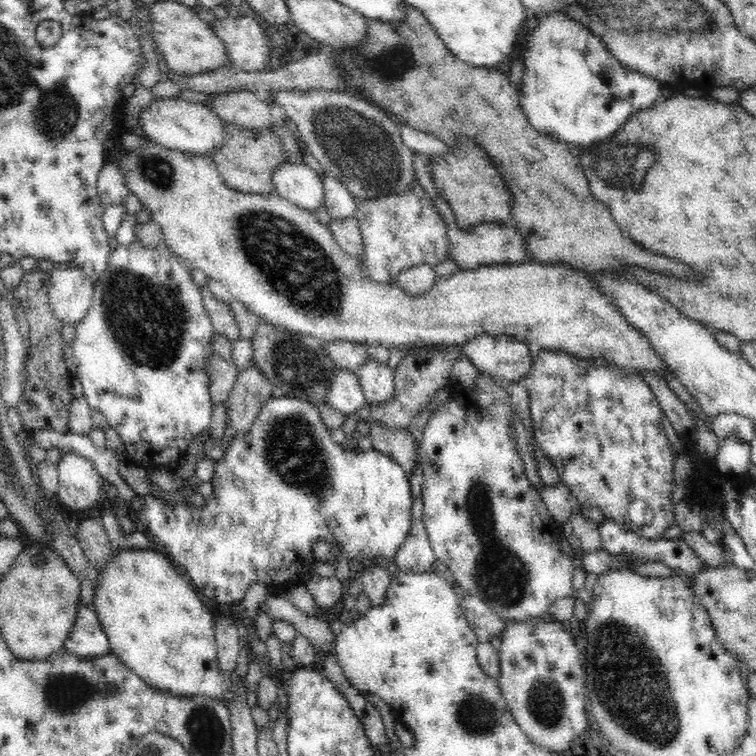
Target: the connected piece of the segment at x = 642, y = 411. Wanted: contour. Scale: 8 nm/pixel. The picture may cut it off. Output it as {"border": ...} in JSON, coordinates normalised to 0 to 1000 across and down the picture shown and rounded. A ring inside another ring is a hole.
{"border":[[[716,462],[708,464],[706,481],[704,483],[704,492],[690,504],[698,522],[701,522],[701,544],[704,544],[705,567],[709,573],[709,585],[714,590],[720,602],[730,610],[730,616],[735,618],[738,628],[741,628],[742,638],[746,643],[751,644],[751,648],[765,660],[770,672],[791,672],[796,680],[802,684],[800,688],[815,689],[815,692],[828,697],[836,706],[841,706],[847,713],[860,714],[868,717],[876,714],[881,701],[886,696],[894,696],[892,687],[892,667],[889,663],[889,647],[893,644],[892,639],[892,622],[893,622],[893,597],[890,595],[881,571],[876,565],[876,540],[873,538],[873,530],[865,521],[865,517],[860,515],[860,511],[853,507],[848,500],[840,500],[840,497],[828,497],[827,492],[817,491],[816,487],[806,485],[804,480],[783,479],[761,470],[751,468],[746,464],[728,464]],[[841,659],[849,659],[852,664],[862,673],[865,684],[861,692],[843,697],[836,689],[833,689],[829,681],[831,669],[836,661]]]}

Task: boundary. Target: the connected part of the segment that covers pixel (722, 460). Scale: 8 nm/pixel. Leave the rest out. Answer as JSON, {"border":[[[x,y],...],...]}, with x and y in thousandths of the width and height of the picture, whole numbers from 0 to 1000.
{"border":[[[970,571],[951,587],[942,614],[950,627],[960,634],[962,630],[976,630],[993,619],[992,598],[993,590]]]}

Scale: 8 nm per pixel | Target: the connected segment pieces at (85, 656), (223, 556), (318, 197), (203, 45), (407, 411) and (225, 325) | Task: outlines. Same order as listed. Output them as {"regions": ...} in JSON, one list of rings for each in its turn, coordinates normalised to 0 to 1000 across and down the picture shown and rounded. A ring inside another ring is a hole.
{"regions":[[[[108,795],[104,796],[104,813],[95,836],[89,841],[86,861],[114,874],[148,865],[144,844],[132,825],[128,810]]],[[[365,522],[360,529],[352,532],[352,537],[347,537],[344,548],[331,565],[331,571],[323,574],[323,579],[315,577],[315,582],[310,587],[304,587],[304,593],[298,597],[296,604],[284,614],[279,642],[282,643],[282,652],[272,660],[274,665],[269,671],[257,671],[251,667],[250,669],[228,669],[214,660],[208,660],[201,653],[193,653],[188,657],[181,656],[172,667],[177,671],[177,677],[183,680],[190,698],[198,701],[212,722],[217,725],[217,730],[228,742],[228,746],[241,749],[249,759],[251,770],[261,780],[296,803],[300,799],[315,798],[320,794],[333,770],[345,770],[356,776],[380,772],[381,770],[388,772],[405,770],[407,762],[414,758],[418,743],[413,728],[415,714],[426,713],[435,720],[448,721],[456,737],[470,749],[474,747],[472,741],[479,738],[519,741],[538,713],[546,689],[545,668],[548,659],[545,659],[541,630],[537,624],[533,624],[533,619],[519,608],[519,604],[496,594],[489,595],[489,598],[479,598],[475,594],[463,597],[456,590],[447,589],[439,582],[438,569],[429,561],[422,542],[397,526],[384,524]]],[[[376,216],[364,230],[364,253],[398,276],[415,280],[431,272],[427,235],[403,216]]],[[[206,1],[198,12],[201,44],[208,66],[234,98],[267,99],[292,90],[310,89],[300,70],[300,60],[286,46],[286,40],[265,25],[259,16],[230,1]]],[[[604,456],[591,458],[590,466],[571,466],[560,460],[545,468],[534,468],[521,491],[524,524],[513,532],[489,537],[489,554],[524,567],[540,567],[545,556],[565,537],[581,515],[593,512],[597,505],[597,488],[606,472],[614,471]]],[[[274,378],[269,382],[270,405],[279,418],[282,434],[288,443],[298,444],[302,450],[311,451],[319,447],[307,406],[302,401],[288,397]]]]}

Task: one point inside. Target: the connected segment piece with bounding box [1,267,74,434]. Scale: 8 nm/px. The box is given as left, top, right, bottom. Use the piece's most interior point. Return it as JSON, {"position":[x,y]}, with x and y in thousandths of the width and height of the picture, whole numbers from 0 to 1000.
{"position":[62,524]}

